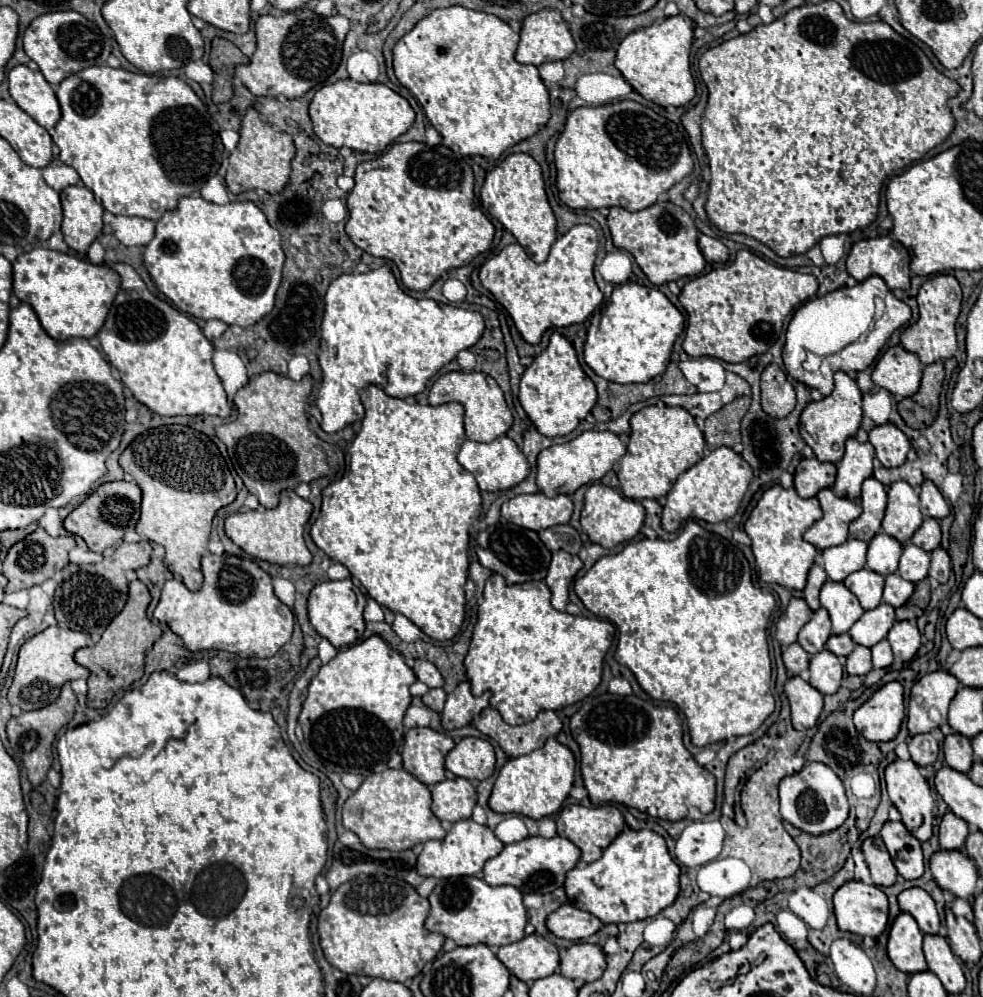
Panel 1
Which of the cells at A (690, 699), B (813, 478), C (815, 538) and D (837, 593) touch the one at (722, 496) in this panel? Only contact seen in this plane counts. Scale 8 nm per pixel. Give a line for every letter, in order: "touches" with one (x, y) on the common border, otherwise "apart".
A: touches (688, 521)
B: apart
C: apart
D: apart

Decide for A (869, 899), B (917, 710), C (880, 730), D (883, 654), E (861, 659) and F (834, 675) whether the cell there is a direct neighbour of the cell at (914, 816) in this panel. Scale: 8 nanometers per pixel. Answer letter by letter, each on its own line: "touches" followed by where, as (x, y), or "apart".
A: apart
B: apart
C: apart
D: apart
E: apart
F: apart

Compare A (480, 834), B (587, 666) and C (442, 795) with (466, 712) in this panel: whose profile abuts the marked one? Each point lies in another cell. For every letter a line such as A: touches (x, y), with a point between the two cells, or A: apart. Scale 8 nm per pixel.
A: apart
B: touches (481, 694)
C: apart

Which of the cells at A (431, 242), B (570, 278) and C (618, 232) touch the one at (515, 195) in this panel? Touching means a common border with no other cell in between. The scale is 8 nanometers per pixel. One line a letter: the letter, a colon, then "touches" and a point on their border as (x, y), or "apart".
A: touches (480, 207)
B: touches (530, 255)
C: apart

